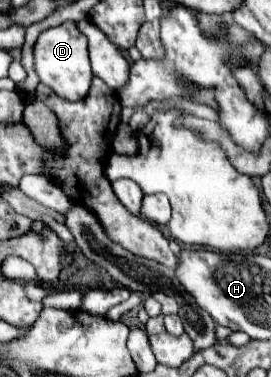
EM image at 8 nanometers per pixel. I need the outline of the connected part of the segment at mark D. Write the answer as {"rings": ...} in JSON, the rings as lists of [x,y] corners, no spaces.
{"rings":[[[67,21],[63,25],[45,29],[33,47],[33,55],[35,55],[35,73],[39,75],[41,83],[51,87],[59,97],[69,101],[79,101],[87,95],[93,73],[87,55],[87,39],[79,31],[75,21]]]}

